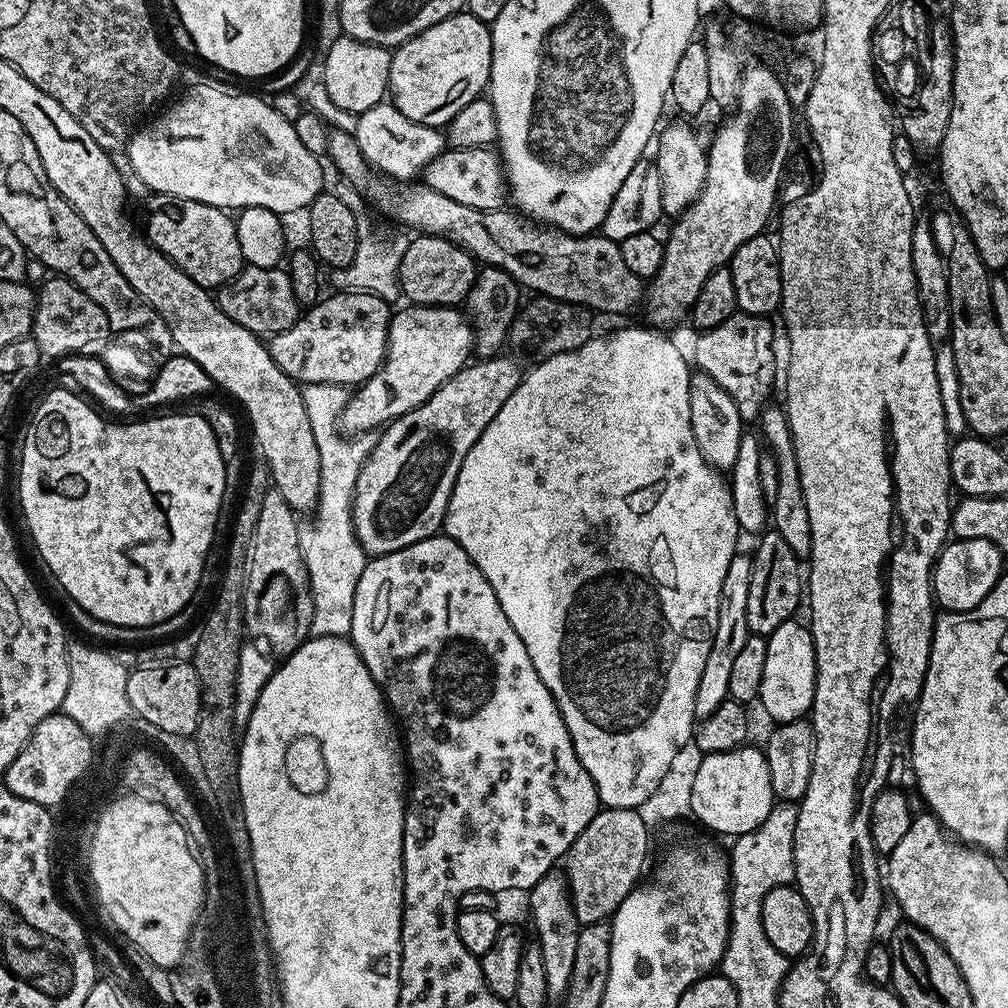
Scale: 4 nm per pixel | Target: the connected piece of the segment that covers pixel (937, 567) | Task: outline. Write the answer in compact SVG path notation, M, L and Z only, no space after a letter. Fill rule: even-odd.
M982 538L969 540L953 539L945 543L944 549L932 565L932 594L935 603L946 612L969 612L994 590L994 586L1005 571L1005 557L1000 555L998 546Z

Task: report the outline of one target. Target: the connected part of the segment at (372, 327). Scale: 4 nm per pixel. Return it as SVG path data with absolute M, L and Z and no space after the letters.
M336 290L333 293L311 305L294 326L271 333L267 341L274 362L297 385L359 386L384 365L390 305L374 292Z

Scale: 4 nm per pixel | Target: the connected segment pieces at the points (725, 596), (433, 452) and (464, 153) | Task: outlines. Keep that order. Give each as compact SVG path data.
M744 550L737 551L736 556L730 558L730 567L726 570L726 578L722 578L722 598L718 602L718 626L714 630L714 642L710 646L710 655L706 657L706 666L702 670L702 678L698 682L698 694L694 694L694 714L697 718L714 714L714 710L718 710L718 706L722 706L722 702L729 699L730 669L750 634L746 622L746 601L750 598L751 577L752 556L749 553L744 553Z
M497 354L477 359L464 365L458 374L454 374L422 406L411 408L406 414L391 421L377 435L374 450L366 458L362 470L358 474L358 482L352 499L352 525L356 531L358 542L369 557L390 554L394 550L402 550L414 542L422 542L426 538L437 535L444 527L446 510L450 502L450 494L454 490L454 482L458 478L458 470L462 466L462 458L478 442L482 430L494 422L494 414L502 410L502 402L514 394L525 374L525 369L515 360L517 357Z
M445 147L424 168L422 183L430 190L438 190L438 194L446 194L446 198L451 198L453 202L462 202L462 206L474 206L474 210L503 209L506 204L504 166L491 147Z

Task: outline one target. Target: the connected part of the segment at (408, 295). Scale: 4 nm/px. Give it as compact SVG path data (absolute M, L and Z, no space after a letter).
M416 234L408 240L400 263L400 291L412 306L451 308L465 303L476 281L477 261L444 236Z

